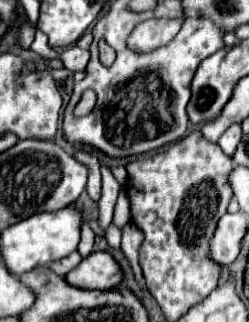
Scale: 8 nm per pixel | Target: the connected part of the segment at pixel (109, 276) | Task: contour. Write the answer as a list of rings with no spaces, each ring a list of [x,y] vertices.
[[[92,252],[64,278],[80,290],[112,290],[120,282],[120,266],[108,252]]]

